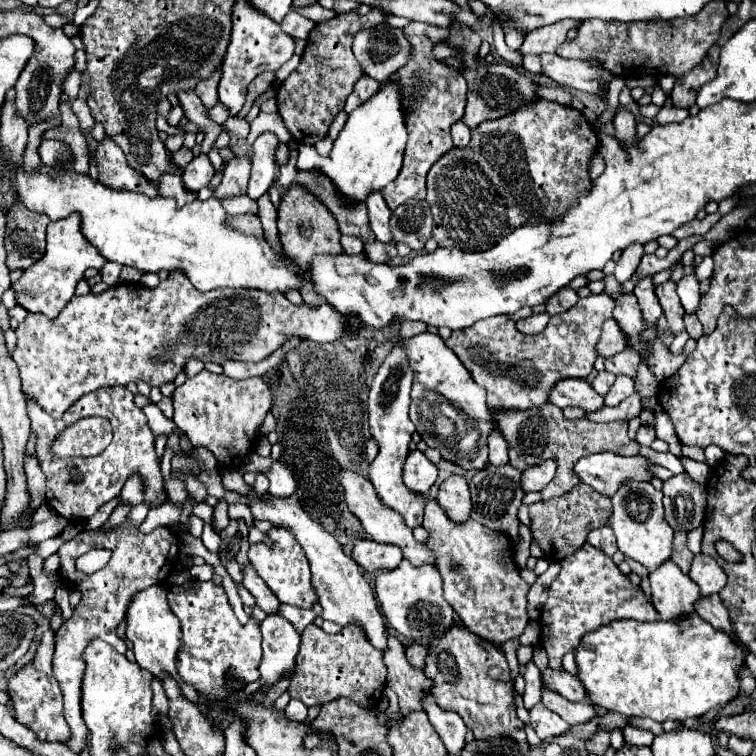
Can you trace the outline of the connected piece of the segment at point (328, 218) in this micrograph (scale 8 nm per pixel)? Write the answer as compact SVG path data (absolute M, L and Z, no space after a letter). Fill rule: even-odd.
M296 183L284 191L282 201L278 205L278 235L286 255L290 255L296 261L296 265L306 265L310 257L316 253L342 253L340 231L334 215L312 193L308 193L304 187Z

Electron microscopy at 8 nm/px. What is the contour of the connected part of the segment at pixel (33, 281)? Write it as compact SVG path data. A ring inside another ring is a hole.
M76 213L64 221L54 221L48 225L48 245L44 251L44 257L36 261L32 267L28 267L18 281L12 283L12 289L16 293L16 303L24 307L28 313L42 313L48 319L54 319L66 303L72 299L74 289L78 281L84 277L84 271L88 267L102 267L106 261L84 241L84 235L80 235L80 217Z

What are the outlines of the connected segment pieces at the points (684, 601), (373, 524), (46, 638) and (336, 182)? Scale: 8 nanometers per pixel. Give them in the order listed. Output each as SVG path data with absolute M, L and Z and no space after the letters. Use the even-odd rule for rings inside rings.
M666 561L656 573L650 573L650 583L652 603L662 621L674 621L694 613L696 601L702 599L696 583L672 561Z
M340 471L340 483L344 485L344 493L346 493L346 503L348 503L348 509L360 519L364 531L368 533L368 537L372 541L378 541L378 543L388 543L388 545L396 545L402 549L404 553L404 559L408 559L412 565L420 567L424 563L436 563L436 557L434 553L426 547L426 543L418 543L414 537L412 537L412 529L406 527L404 519L400 517L400 513L392 511L390 507L386 507L380 497L376 495L372 483L364 477L360 477L358 473L352 473L352 471Z
M48 629L40 639L40 645L36 649L34 659L28 665L24 665L8 681L6 691L8 691L8 697L14 705L14 717L18 723L22 723L30 731L34 731L40 741L68 743L72 733L70 733L70 727L64 719L64 713L62 713L62 705L64 705L62 689L60 689L60 683L56 681L56 677L52 673L52 655L54 655L54 633L52 633L52 629Z
M388 79L382 83L382 89L376 93L376 97L350 113L344 129L334 141L330 155L320 157L314 147L302 145L298 155L298 169L326 175L336 191L350 203L364 203L370 193L382 191L390 181L396 179L402 167L406 139L408 133L404 125L404 111L400 107L400 87Z

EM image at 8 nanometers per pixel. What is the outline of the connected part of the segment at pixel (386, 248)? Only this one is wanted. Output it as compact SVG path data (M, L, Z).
M372 241L364 245L364 255L376 263L388 263L392 257L396 257L396 245L394 243L384 245L380 241Z

